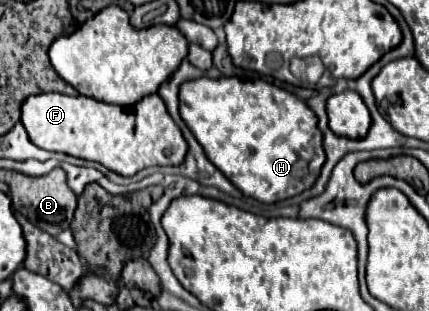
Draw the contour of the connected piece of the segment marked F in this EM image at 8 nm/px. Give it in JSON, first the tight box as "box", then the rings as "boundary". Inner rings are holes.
{"box":[21,93,187,177],"boundary":[[[41,93],[41,95],[29,97],[23,103],[21,123],[25,125],[29,139],[37,147],[47,149],[47,151],[67,153],[67,155],[89,159],[89,161],[97,161],[103,167],[107,167],[109,171],[115,171],[117,175],[125,175],[125,177],[131,177],[137,171],[151,167],[151,165],[181,165],[187,155],[187,141],[185,141],[181,129],[177,127],[177,123],[169,117],[167,107],[159,95],[149,95],[149,97],[141,99],[141,103],[135,103],[133,107],[117,107],[117,105],[95,101],[95,99],[83,97],[83,95],[67,97],[61,93]]]}

